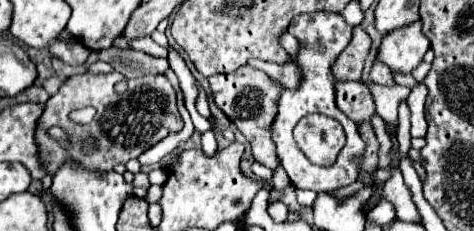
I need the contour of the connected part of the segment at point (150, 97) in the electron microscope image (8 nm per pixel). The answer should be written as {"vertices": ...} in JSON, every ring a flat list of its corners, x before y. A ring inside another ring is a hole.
{"vertices":[[117,71,107,73,107,75,93,75,93,73,73,75,61,85,59,93,47,101,45,111,37,123,37,143,39,143,41,155,45,157,45,167,47,167,49,175,57,173,59,165,67,157,63,153,63,147,57,145,55,139,51,139,47,135,47,129,53,125,63,127,75,139,81,137,81,147,87,137,93,137,97,143,95,151,77,155,79,149,73,147,73,155,87,167,93,167,99,171,111,171,119,163,137,159,143,151,153,147,157,141,161,141,169,133,177,133,183,129,183,119,177,109,177,95,165,75,145,75,139,79,131,79,131,81,127,81,125,93,115,91,117,81,123,81,123,75],[83,107,97,109,95,119,89,125,81,125,81,123,75,123,69,119,71,111,83,109]]}

